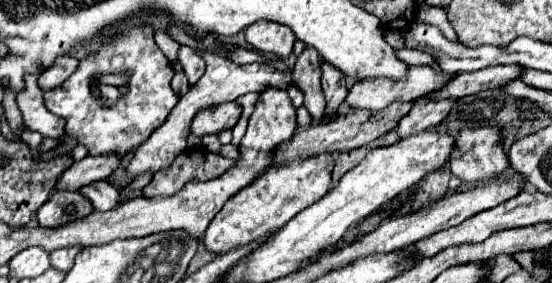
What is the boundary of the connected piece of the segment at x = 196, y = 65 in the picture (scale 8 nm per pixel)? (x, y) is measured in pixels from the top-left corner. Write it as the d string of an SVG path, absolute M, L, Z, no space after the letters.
M181 45L178 51L178 61L183 67L188 82L195 85L201 79L203 71L205 71L205 63L203 63L201 55L197 55L189 46Z

